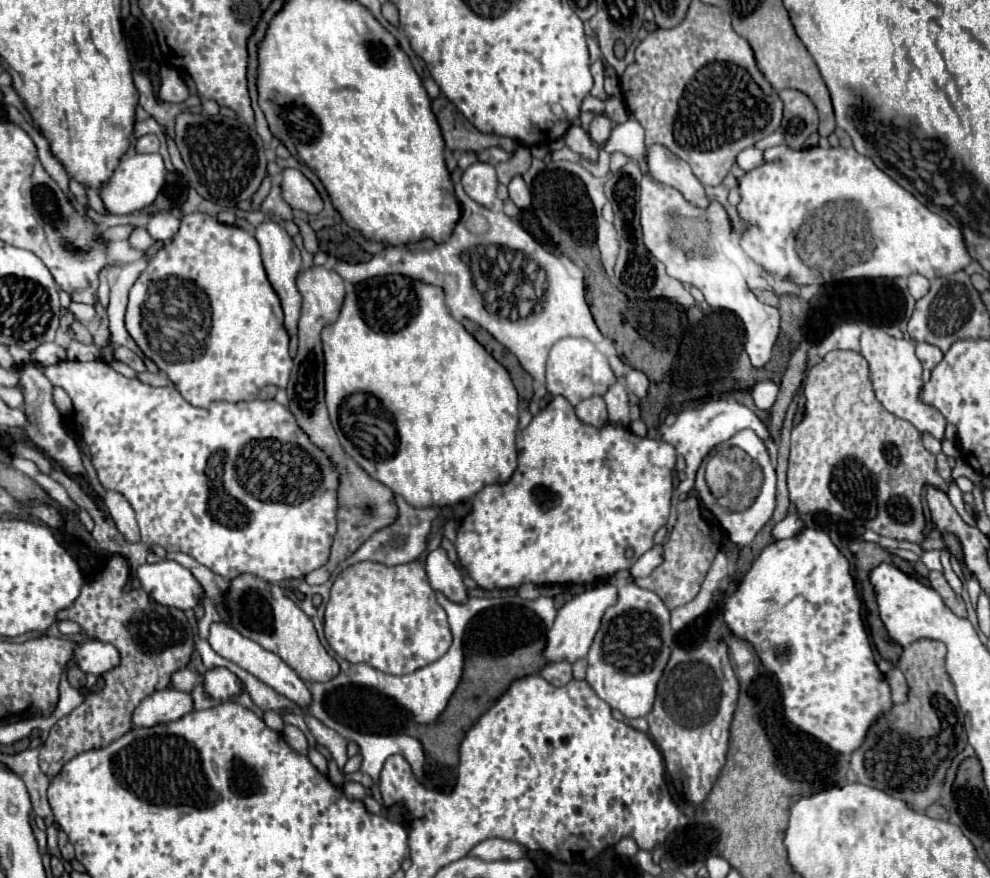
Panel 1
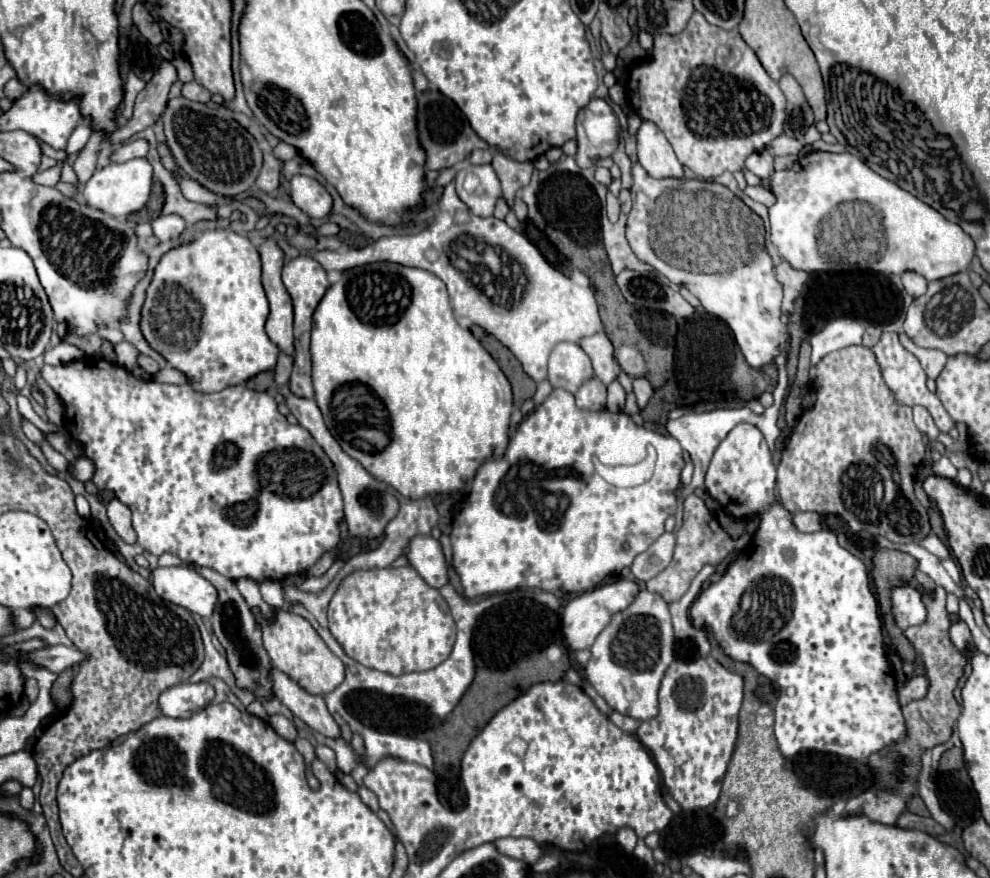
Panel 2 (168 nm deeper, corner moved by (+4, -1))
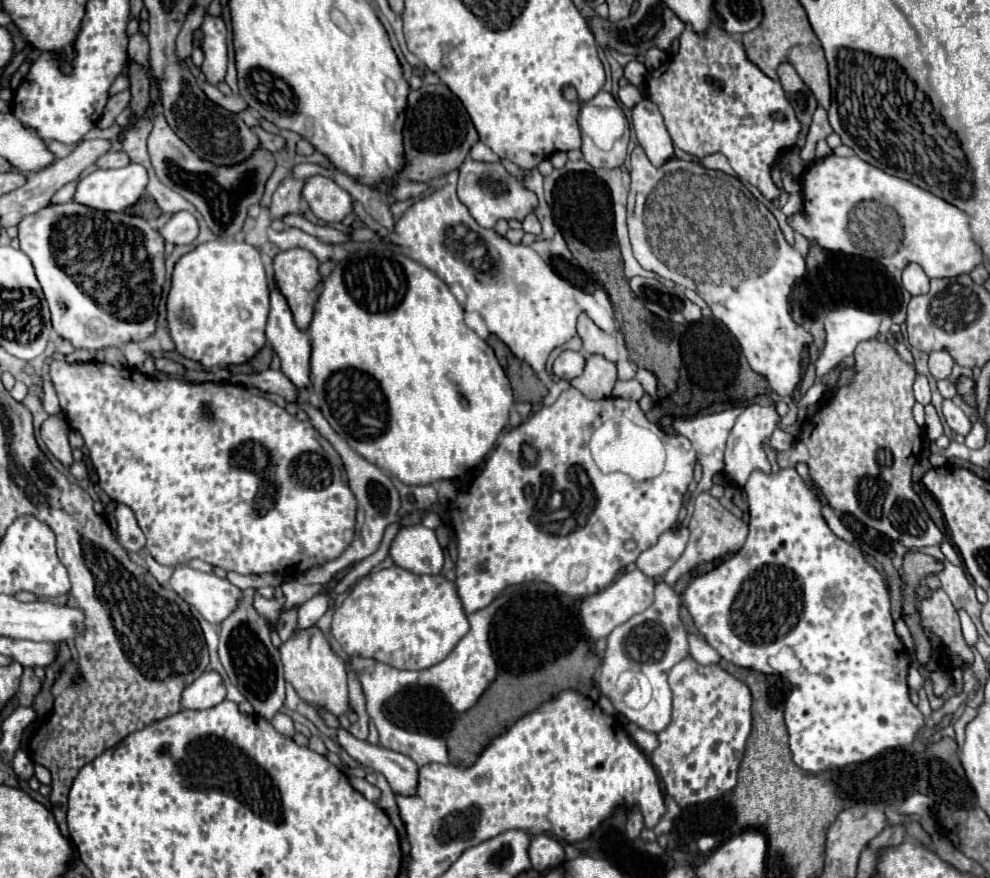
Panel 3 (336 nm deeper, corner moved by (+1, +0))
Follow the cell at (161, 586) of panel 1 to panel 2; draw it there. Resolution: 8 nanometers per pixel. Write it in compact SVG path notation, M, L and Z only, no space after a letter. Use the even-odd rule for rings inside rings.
M156 568L152 570L150 582L162 600L182 606L192 614L210 616L214 610L216 588L192 568Z

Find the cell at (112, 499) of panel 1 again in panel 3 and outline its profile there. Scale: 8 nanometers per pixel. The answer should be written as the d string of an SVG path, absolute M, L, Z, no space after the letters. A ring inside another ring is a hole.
M117 505L115 517L117 517L117 537L119 537L121 547L129 553L133 553L133 551L137 553L139 549L143 549L145 535L141 531L141 527L137 525L135 513L127 505Z

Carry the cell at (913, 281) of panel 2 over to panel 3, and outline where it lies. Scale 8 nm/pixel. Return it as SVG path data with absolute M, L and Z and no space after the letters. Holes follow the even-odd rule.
M909 263L903 269L903 287L911 293L911 295L923 295L929 291L929 277L925 275L925 271L921 269L921 265L917 263Z

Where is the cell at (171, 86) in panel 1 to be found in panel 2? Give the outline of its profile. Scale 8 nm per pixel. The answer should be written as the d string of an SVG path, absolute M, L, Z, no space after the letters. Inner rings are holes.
M188 82L182 86L182 96L188 98L188 100L194 100L194 102L208 102L210 100L210 92L204 90L200 84L196 82Z

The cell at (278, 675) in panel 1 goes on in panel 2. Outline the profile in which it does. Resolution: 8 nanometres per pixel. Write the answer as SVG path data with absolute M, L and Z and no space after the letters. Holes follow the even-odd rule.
M270 668L268 680L272 682L274 696L284 706L288 706L296 718L304 720L312 730L316 730L324 736L330 736L330 738L340 736L340 728L334 722L332 714L326 710L322 696L306 692L290 676L286 676L284 672L280 672L276 668Z

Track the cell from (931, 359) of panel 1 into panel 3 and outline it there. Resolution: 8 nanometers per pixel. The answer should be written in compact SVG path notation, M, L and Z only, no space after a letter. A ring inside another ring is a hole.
M933 351L929 355L929 369L935 379L947 379L951 375L955 361L947 351Z

